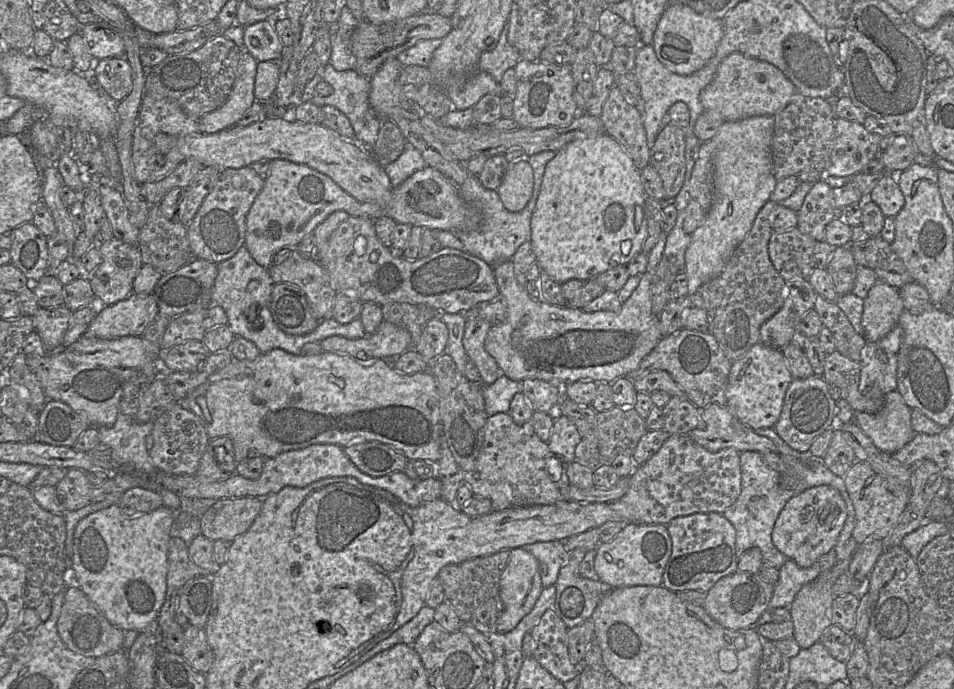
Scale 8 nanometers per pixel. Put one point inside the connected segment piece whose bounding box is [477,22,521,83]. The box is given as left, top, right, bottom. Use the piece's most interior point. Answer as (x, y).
(495, 62)

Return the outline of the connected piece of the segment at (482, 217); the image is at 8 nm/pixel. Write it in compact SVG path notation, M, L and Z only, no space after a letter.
M543 151L527 157L534 175L533 193L527 205L519 212L508 211L503 206L496 190L486 189L477 175L468 175L458 187L458 191L460 197L478 213L479 222L476 229L455 231L464 245L465 252L482 259L494 269L498 264L511 260L517 249L524 242L530 241L531 217L540 191L544 170L555 154L554 151Z

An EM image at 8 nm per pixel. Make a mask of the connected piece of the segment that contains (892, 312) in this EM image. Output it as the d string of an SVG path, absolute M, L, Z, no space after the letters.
M879 280L863 300L863 337L867 342L876 342L898 324L898 318L905 310L904 303L897 288Z

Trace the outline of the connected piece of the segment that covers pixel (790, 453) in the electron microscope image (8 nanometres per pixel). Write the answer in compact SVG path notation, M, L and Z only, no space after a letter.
M774 428L754 430L757 435L767 437L777 447L778 454L787 467L786 476L768 467L761 454L756 451L740 452L741 492L736 501L727 508L722 515L733 525L736 531L735 556L737 559L748 549L759 548L762 562L774 568L781 568L788 558L782 554L772 543L771 534L775 521L789 499L806 489L830 485L837 489L846 505L847 518L834 546L837 561L852 558L858 547L853 537L855 527L855 510L845 487L843 477L836 476L823 463L822 460L812 460L808 455L800 455L788 446L776 433Z

